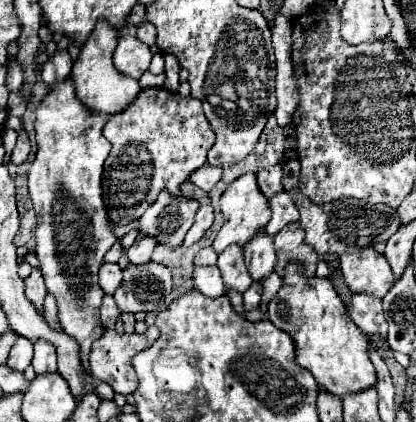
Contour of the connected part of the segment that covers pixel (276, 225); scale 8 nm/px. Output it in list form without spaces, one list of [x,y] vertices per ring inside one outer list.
[[[281,190],[281,194],[275,194],[275,198],[269,198],[269,206],[271,206],[271,220],[265,226],[267,234],[277,234],[285,224],[289,222],[297,222],[299,220],[299,212],[291,200],[291,196]]]

